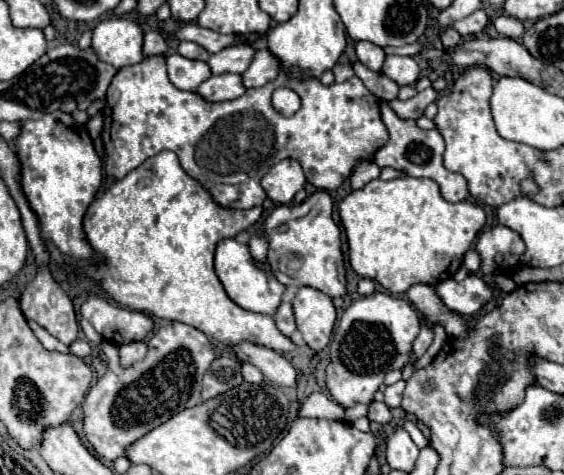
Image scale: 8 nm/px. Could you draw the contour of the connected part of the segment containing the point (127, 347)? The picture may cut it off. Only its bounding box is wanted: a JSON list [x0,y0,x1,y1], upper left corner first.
[118,341,148,367]

